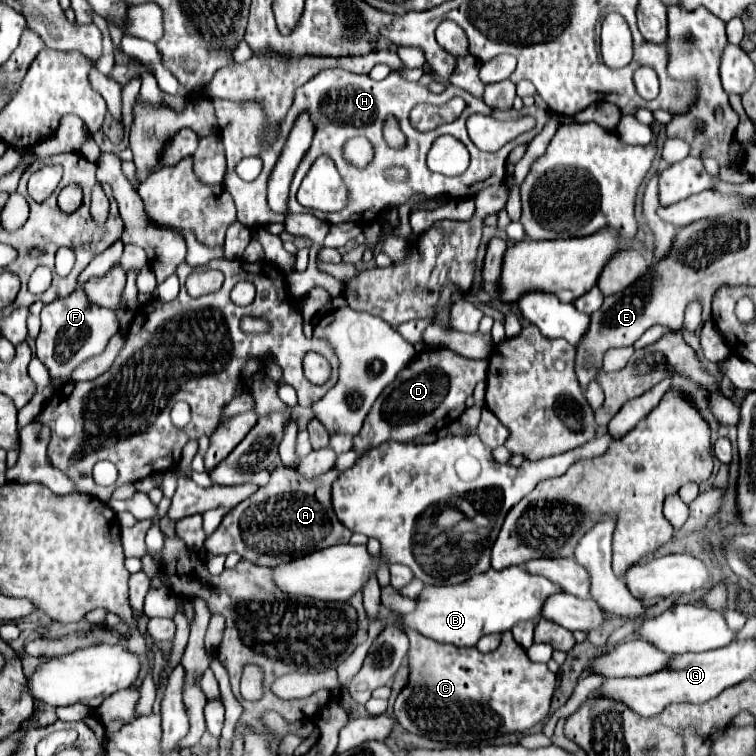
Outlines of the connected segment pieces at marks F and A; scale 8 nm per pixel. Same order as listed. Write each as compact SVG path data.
M77 289L67 297L57 297L41 311L41 333L37 337L37 359L49 369L51 377L67 379L71 371L85 359L99 355L109 339L119 331L117 315L109 309L95 307L85 291Z
M273 469L271 481L265 487L261 487L249 499L241 501L223 517L221 525L205 541L205 555L213 557L217 553L227 555L235 551L255 565L273 567L277 563L309 555L309 551L317 551L337 543L349 543L351 531L341 525L331 507L329 487L333 479L337 479L337 475L339 471L331 469L325 475L307 481L301 479L293 469Z

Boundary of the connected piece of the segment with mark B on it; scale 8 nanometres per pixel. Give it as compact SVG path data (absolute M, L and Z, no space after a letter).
M509 567L503 571L489 569L457 585L425 585L417 597L415 611L401 617L405 627L439 643L473 647L483 635L509 631L517 621L537 619L541 615L541 603L545 603L543 599L557 591L561 589L553 587L547 579L529 575L521 567Z

